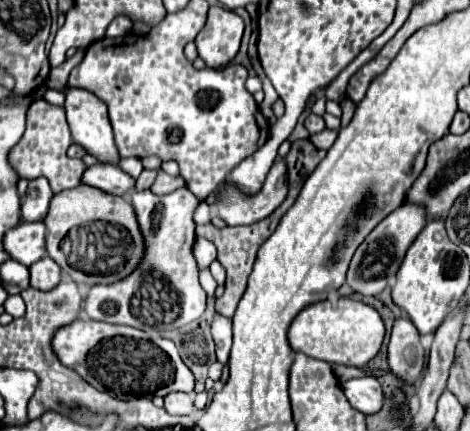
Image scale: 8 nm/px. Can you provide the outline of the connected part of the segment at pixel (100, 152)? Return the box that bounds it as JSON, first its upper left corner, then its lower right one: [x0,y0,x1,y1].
[64,88,120,164]

